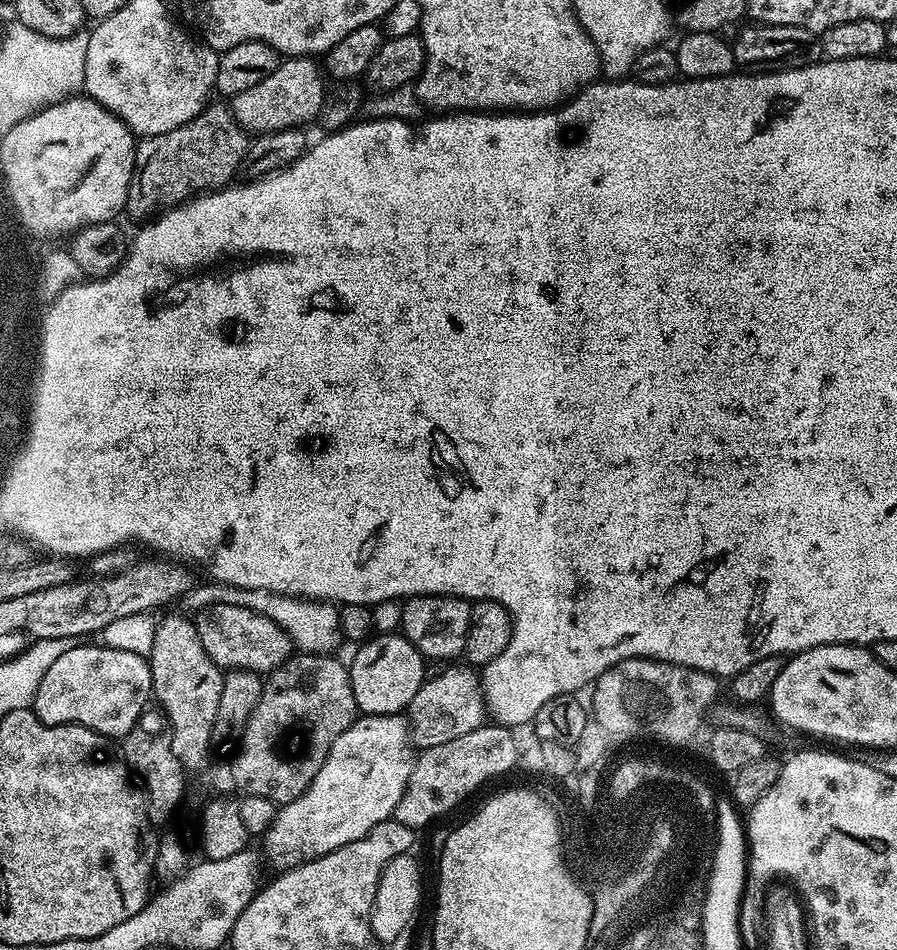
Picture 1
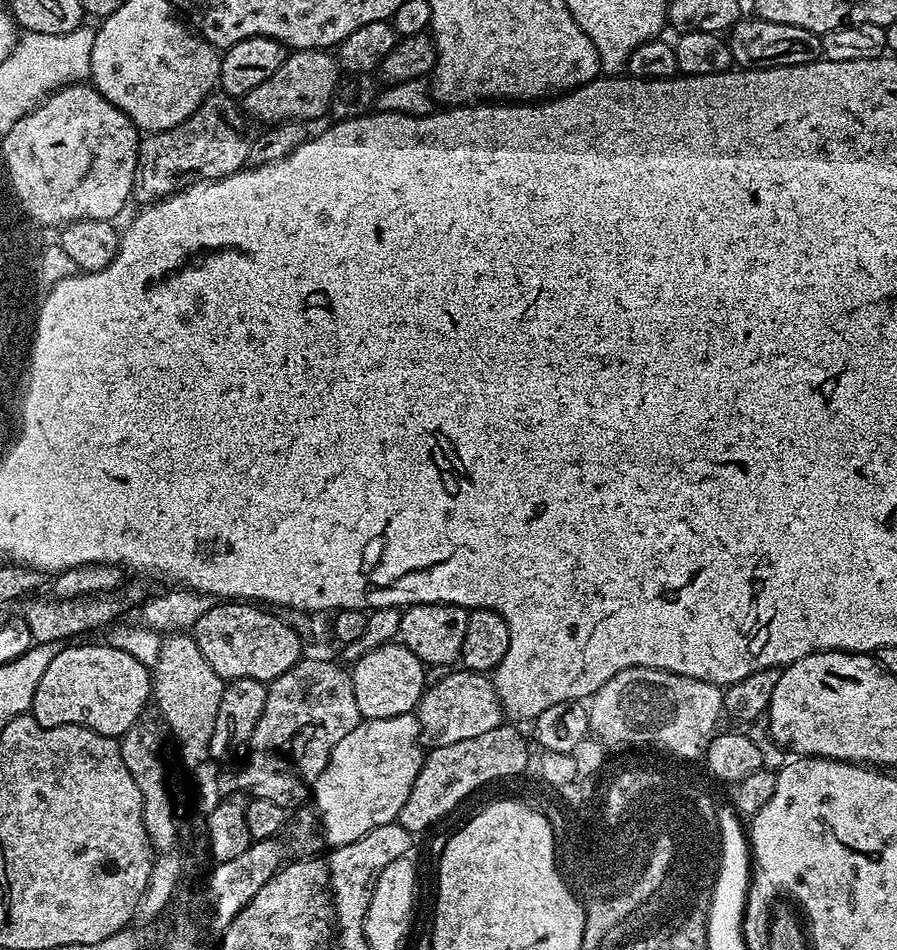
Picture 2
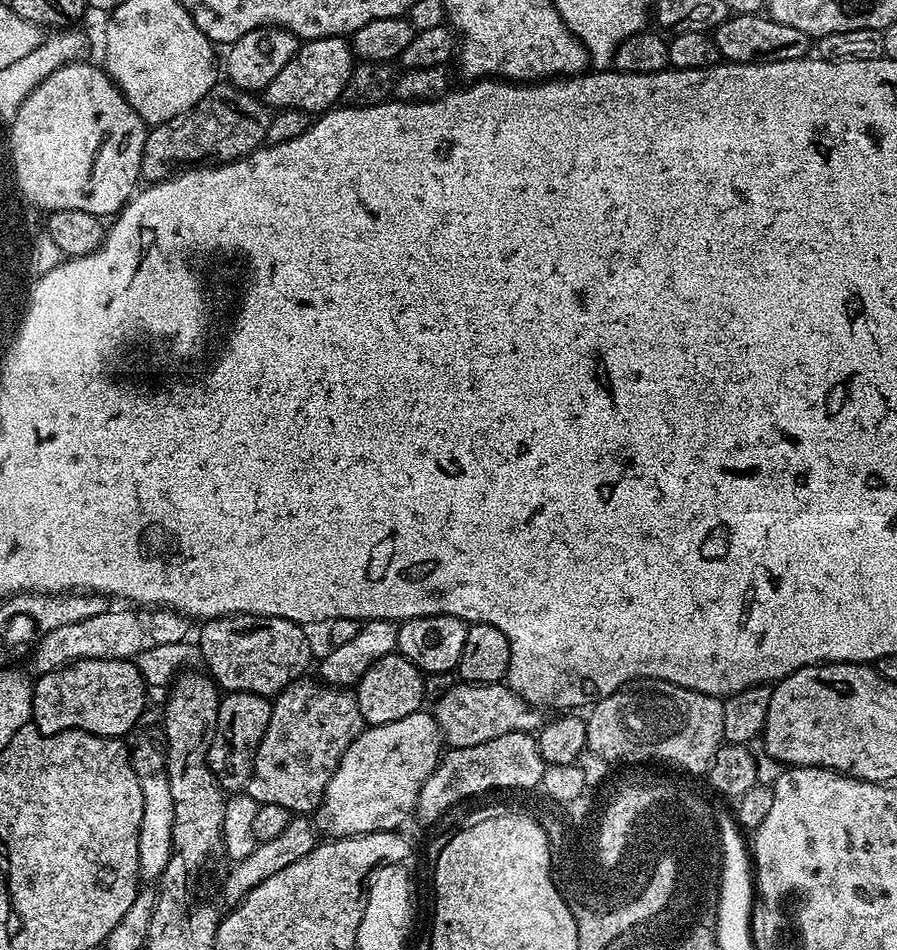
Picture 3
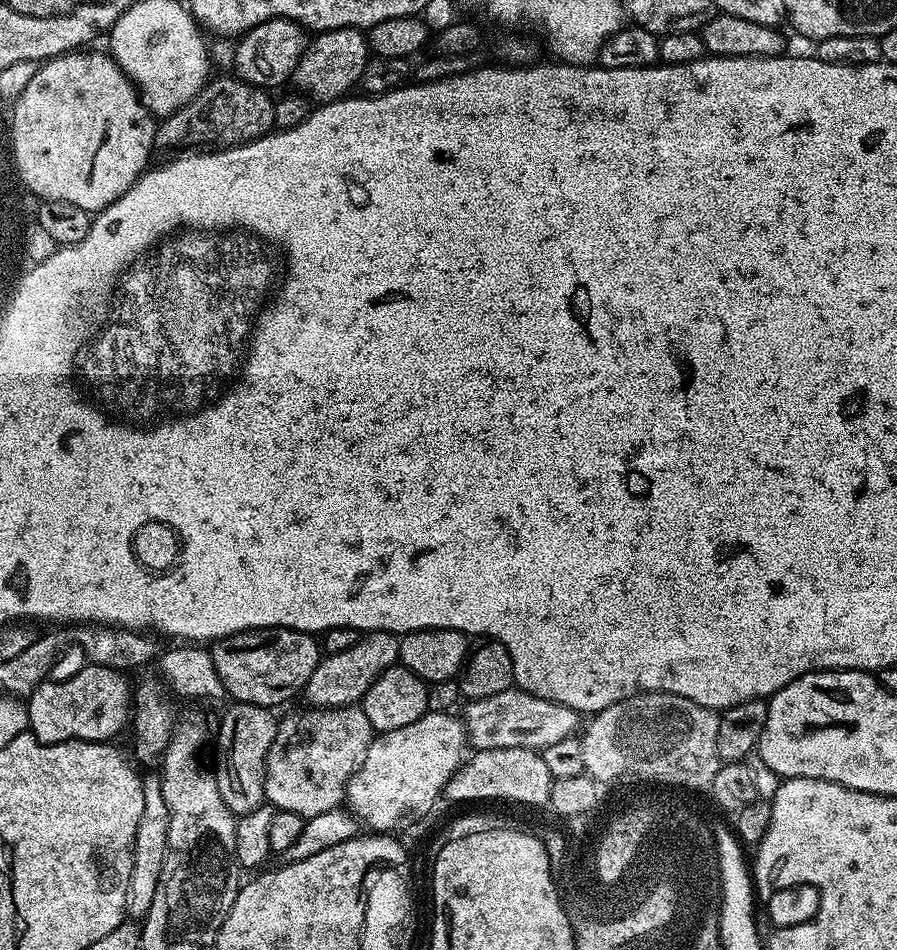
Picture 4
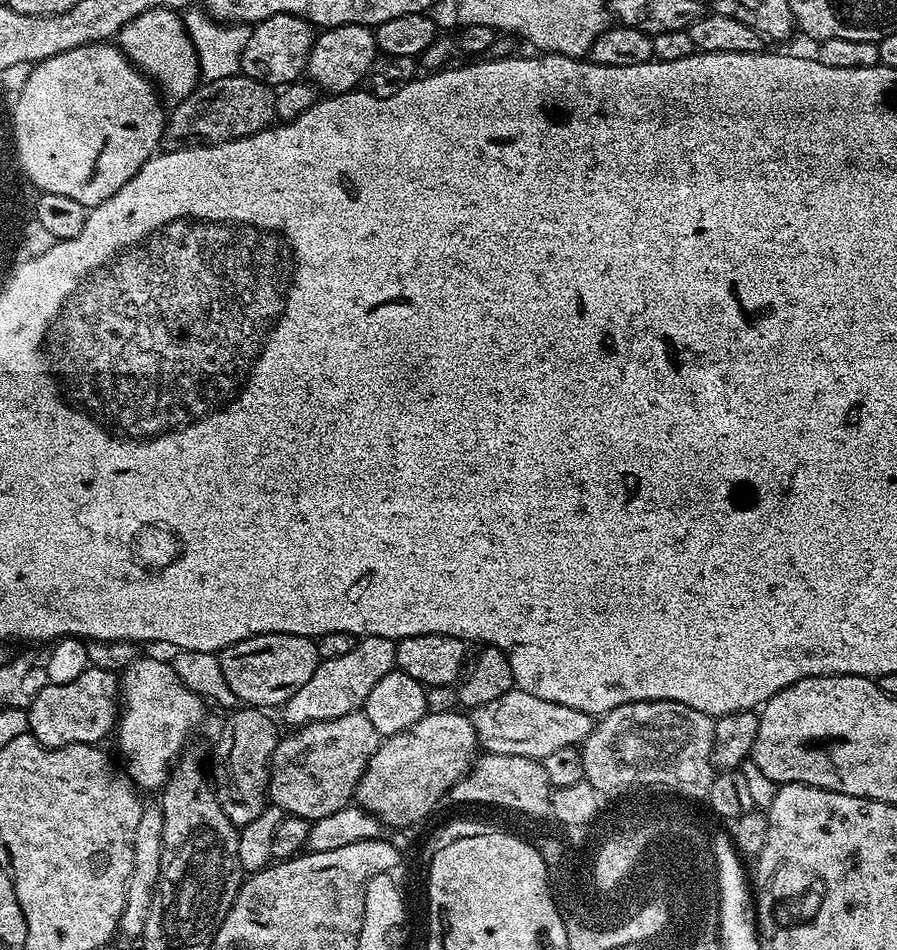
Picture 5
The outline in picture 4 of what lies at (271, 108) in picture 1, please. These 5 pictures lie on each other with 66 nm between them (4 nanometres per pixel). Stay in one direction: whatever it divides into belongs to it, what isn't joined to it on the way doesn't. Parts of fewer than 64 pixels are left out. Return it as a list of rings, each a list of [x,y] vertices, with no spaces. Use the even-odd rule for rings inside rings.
[[[335,28],[313,35],[291,78],[299,91],[317,105],[343,100],[359,85],[360,76],[370,59],[365,33],[358,28]]]

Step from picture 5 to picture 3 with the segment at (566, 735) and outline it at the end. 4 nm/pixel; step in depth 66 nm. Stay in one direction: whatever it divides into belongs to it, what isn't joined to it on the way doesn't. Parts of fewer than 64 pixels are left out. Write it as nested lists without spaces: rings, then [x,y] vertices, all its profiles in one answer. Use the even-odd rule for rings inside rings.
[[[456,682],[435,701],[434,715],[443,743],[448,748],[465,748],[490,742],[502,734],[511,732],[535,733],[545,723],[546,716],[541,709],[527,704],[517,692],[513,692],[507,683],[470,684]]]

